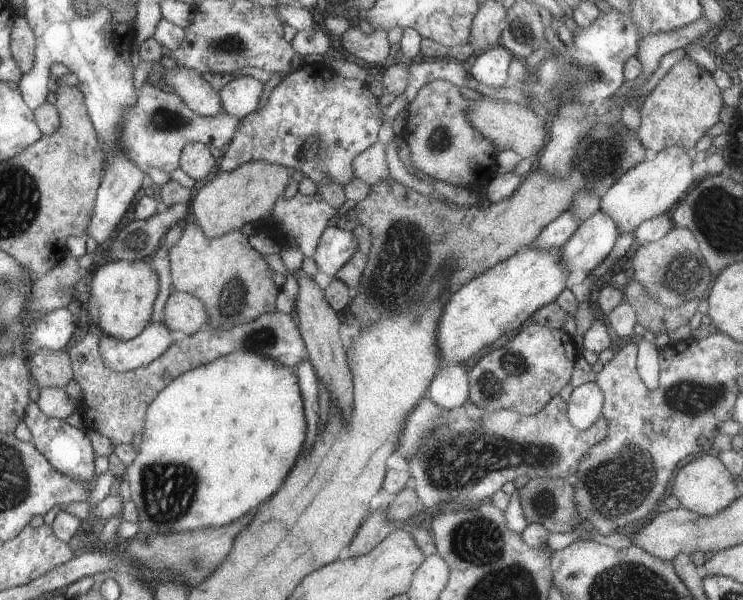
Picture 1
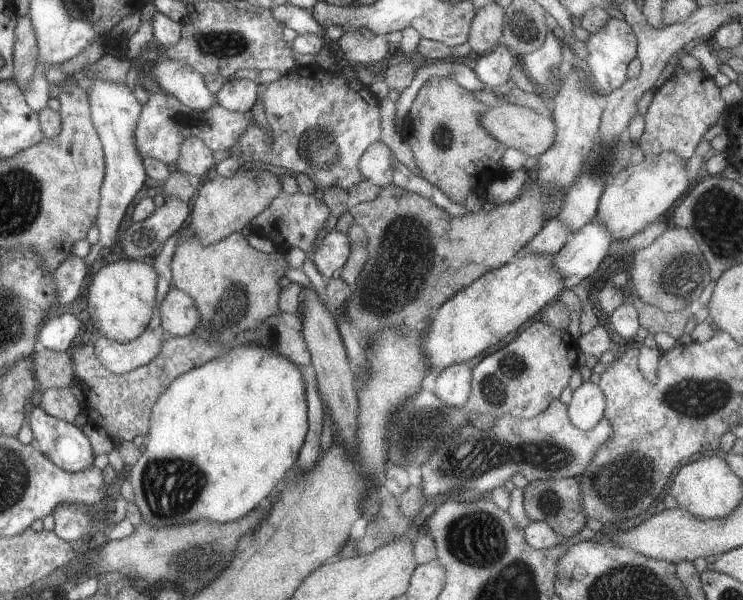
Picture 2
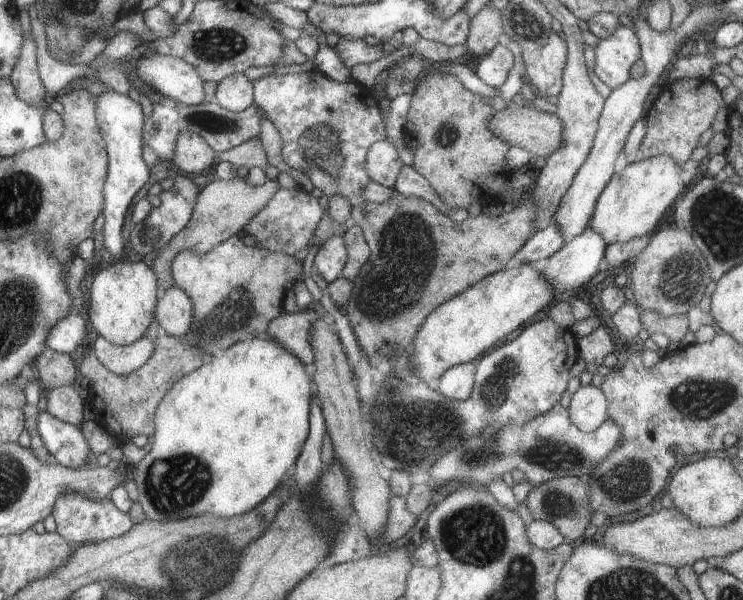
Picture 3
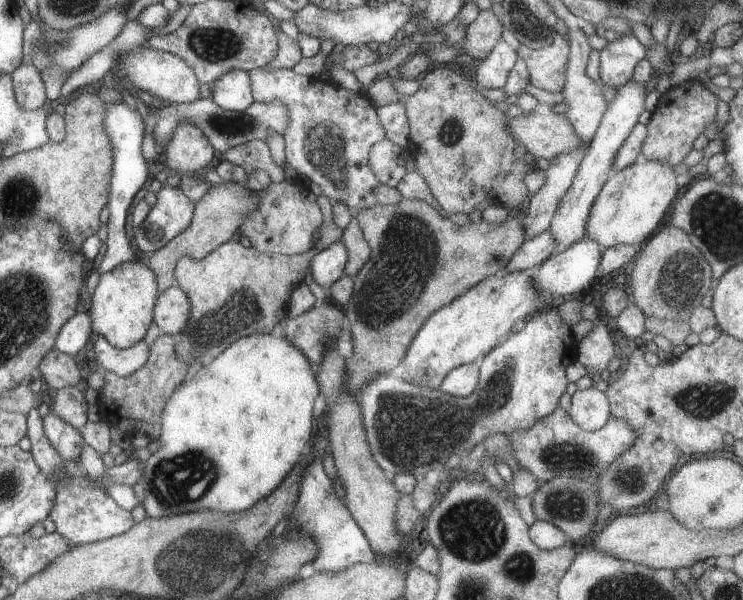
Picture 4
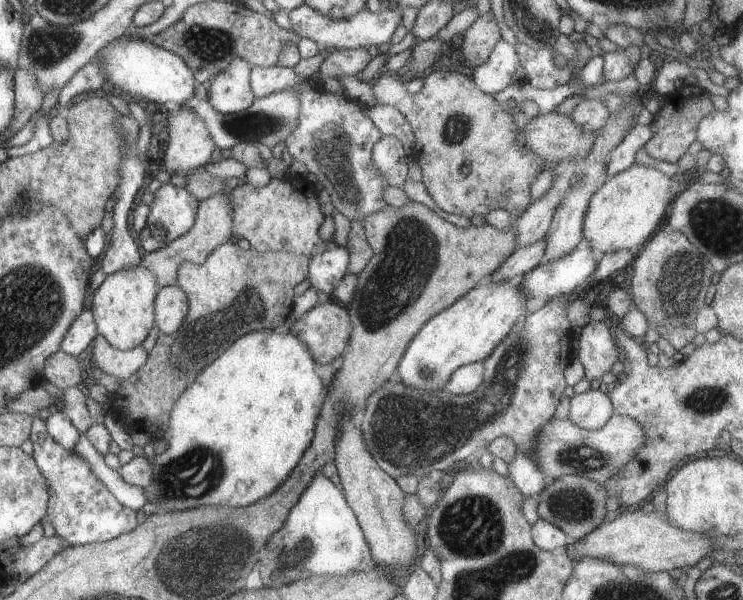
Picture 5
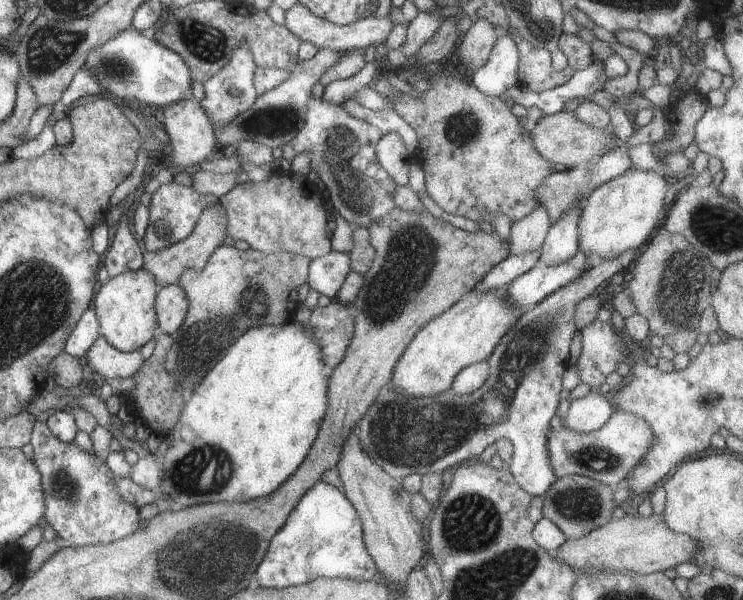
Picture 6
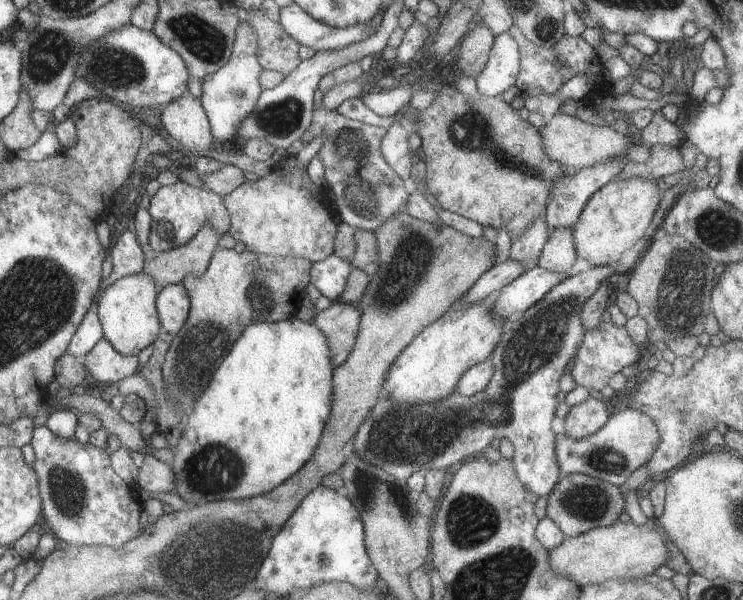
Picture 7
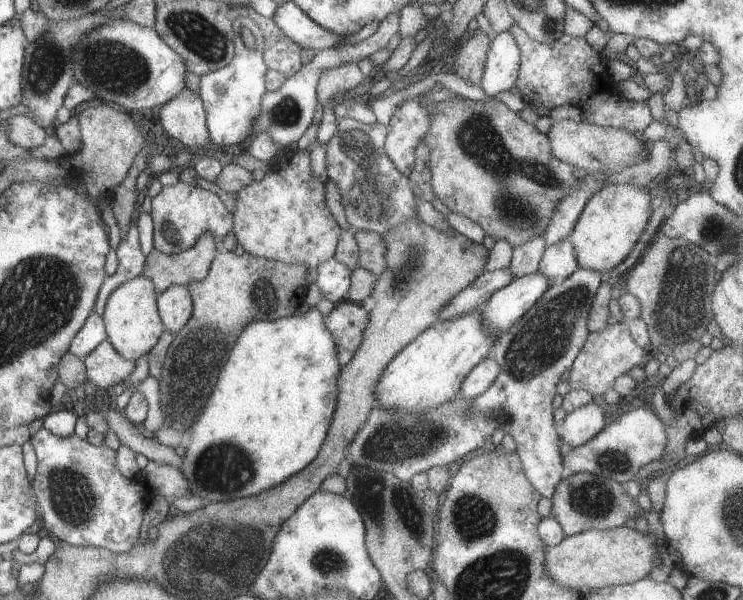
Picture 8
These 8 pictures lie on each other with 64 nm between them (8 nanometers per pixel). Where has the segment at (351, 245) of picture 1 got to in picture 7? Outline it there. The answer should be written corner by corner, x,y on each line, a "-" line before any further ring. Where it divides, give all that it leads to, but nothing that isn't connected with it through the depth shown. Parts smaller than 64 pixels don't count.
328,256
312,265
310,282
332,302
340,301
353,268
354,266
342,257

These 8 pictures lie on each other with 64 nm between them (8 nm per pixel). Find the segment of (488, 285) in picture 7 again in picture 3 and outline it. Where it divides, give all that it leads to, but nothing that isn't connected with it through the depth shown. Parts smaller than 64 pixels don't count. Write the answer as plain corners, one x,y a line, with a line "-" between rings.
552,221
548,228
537,231
536,235
532,236
525,246
521,247
521,250
513,256
507,266
508,268
514,268
515,266
520,266
520,264
534,265
538,261
549,259
564,245
562,230

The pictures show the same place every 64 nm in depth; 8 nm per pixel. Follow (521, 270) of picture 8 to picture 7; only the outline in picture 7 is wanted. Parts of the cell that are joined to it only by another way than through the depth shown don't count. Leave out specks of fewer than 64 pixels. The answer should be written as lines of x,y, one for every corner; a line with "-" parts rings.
542,218
534,220
518,238
511,240
511,259
520,262
527,270
539,265
538,259
542,254
544,243
549,238
548,226

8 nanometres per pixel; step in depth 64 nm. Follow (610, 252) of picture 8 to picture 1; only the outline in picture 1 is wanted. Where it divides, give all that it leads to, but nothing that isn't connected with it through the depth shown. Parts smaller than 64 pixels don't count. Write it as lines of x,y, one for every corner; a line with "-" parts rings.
668,146
658,154
649,154
606,190
599,200
599,211
610,216
618,225
618,232
624,234
632,233
646,220
652,220
658,214
666,213
666,210
672,210
672,206
675,206
680,198
684,198
694,184
694,174
690,172
692,158
686,156
690,156
690,152
686,152
686,148
682,146

